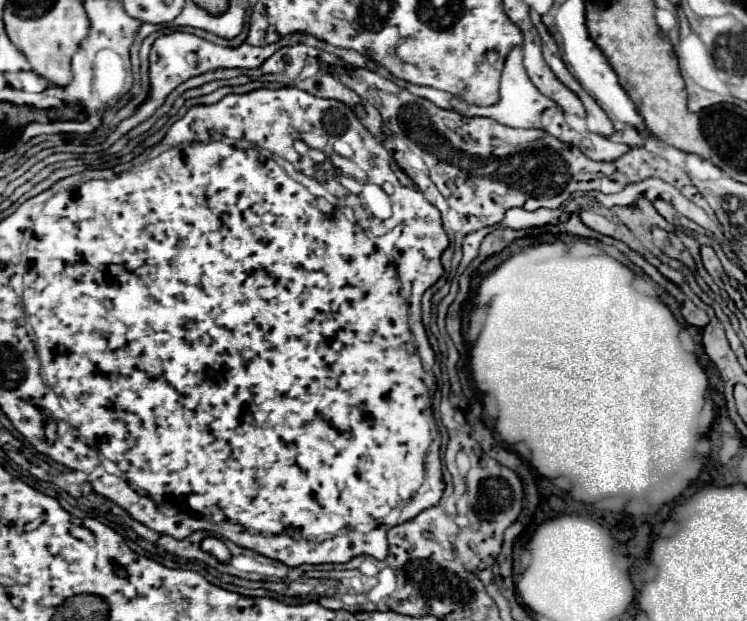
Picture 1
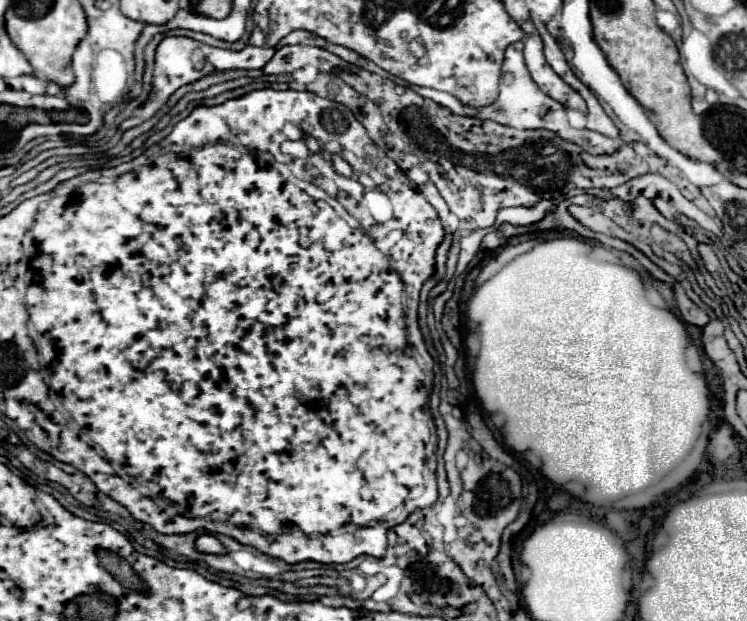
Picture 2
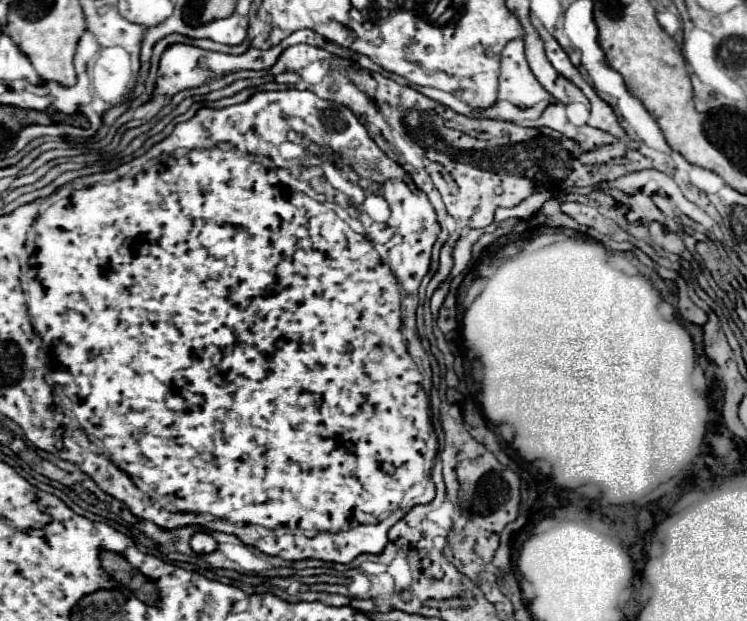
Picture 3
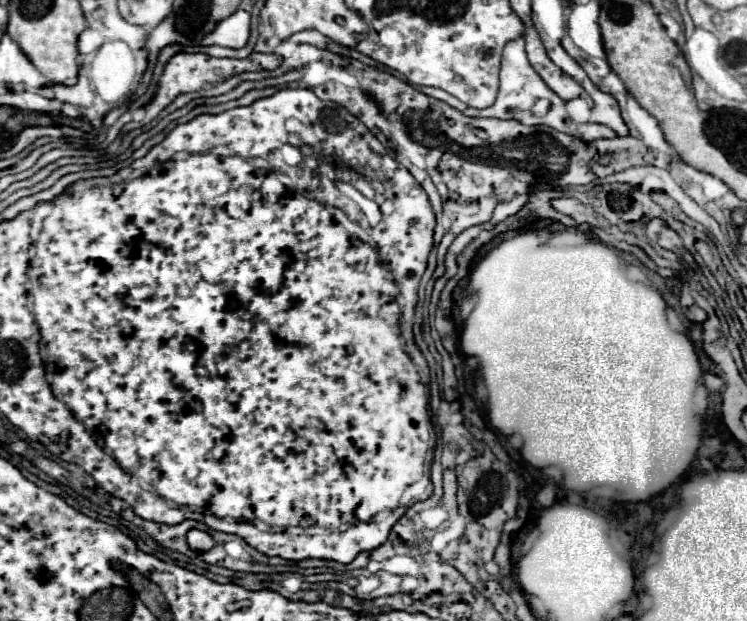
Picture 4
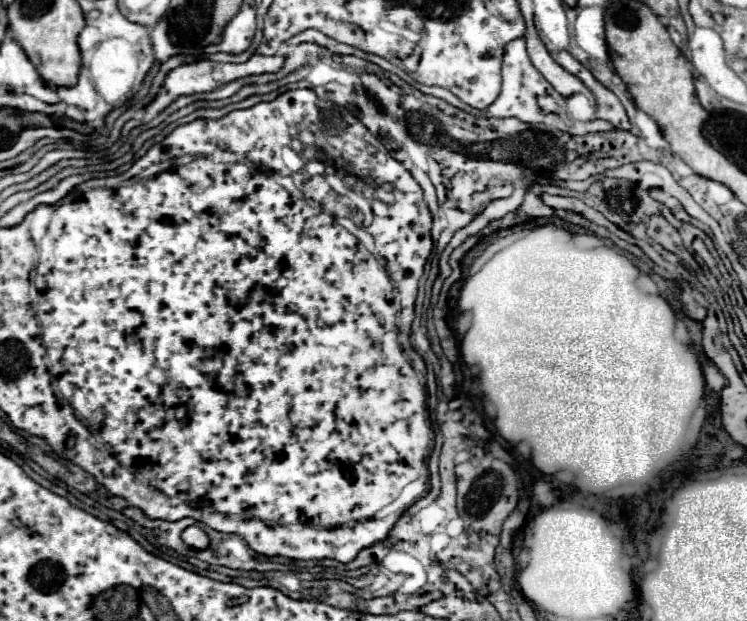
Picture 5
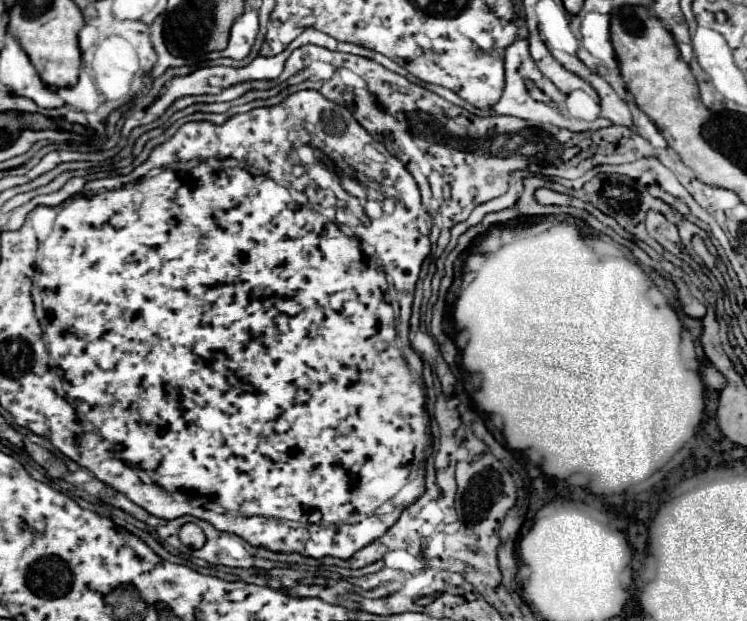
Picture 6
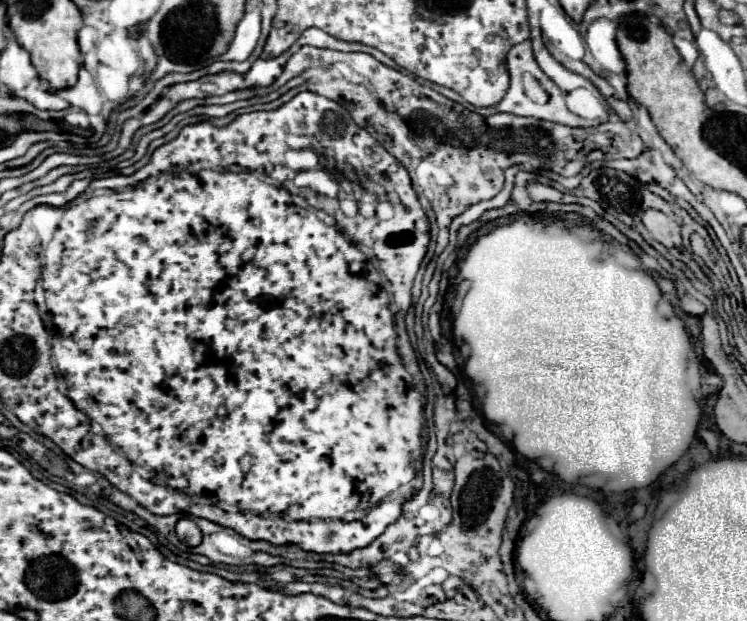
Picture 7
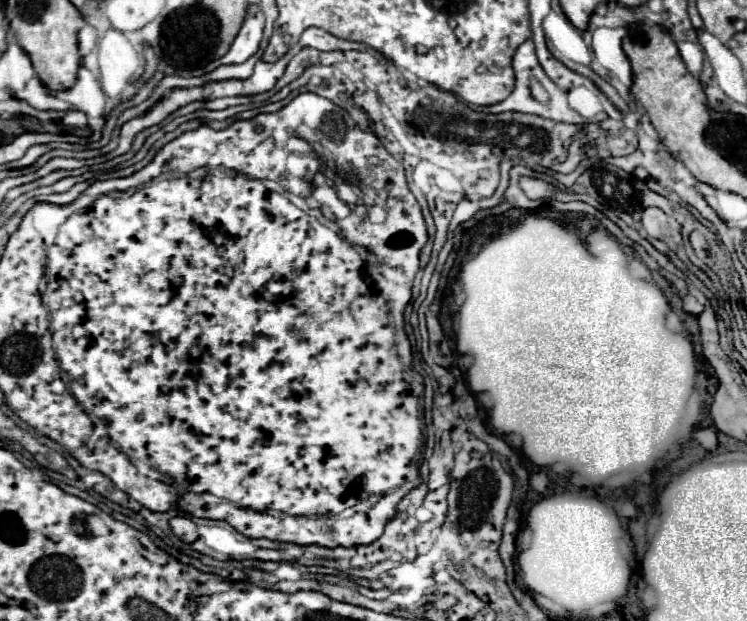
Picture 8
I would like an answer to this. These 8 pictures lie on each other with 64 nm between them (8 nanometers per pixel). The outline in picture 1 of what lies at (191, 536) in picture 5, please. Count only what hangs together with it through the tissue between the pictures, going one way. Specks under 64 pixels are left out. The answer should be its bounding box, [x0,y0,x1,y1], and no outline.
[200,536,230,562]

